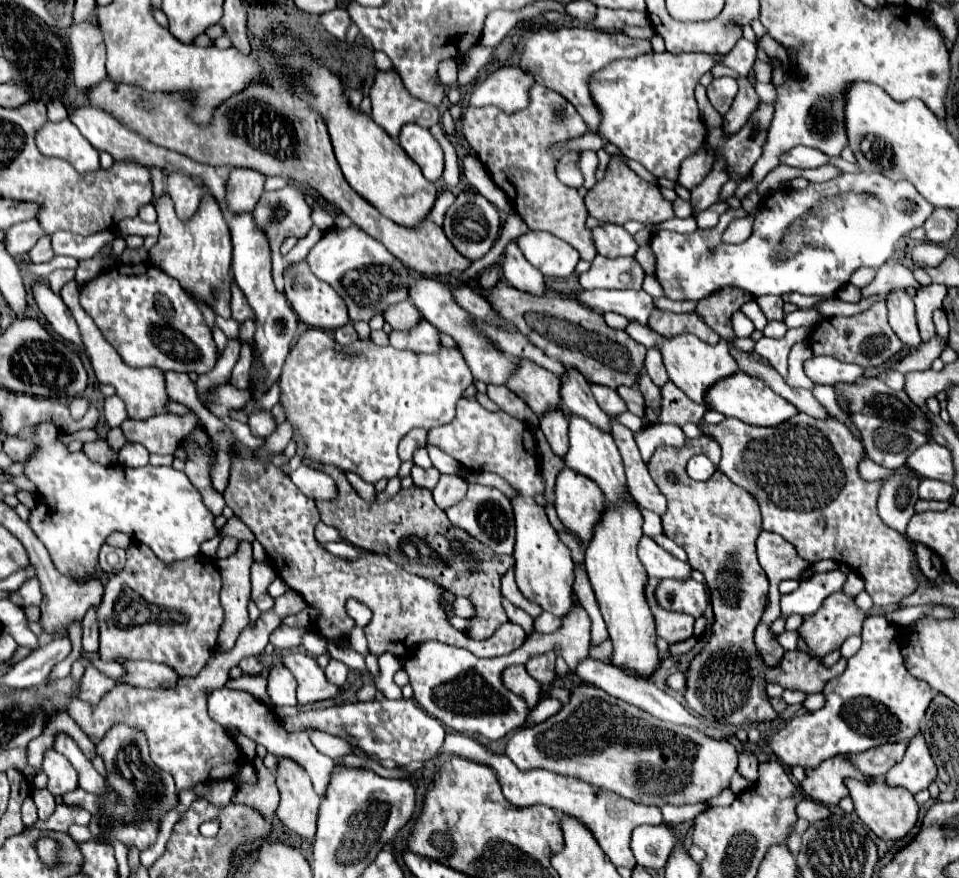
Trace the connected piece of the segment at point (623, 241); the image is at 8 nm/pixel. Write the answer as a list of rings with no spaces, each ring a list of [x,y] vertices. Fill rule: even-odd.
[[[606,223],[592,229],[592,239],[596,245],[598,254],[608,257],[620,257],[620,255],[634,255],[638,251],[638,243],[634,237],[618,225]]]

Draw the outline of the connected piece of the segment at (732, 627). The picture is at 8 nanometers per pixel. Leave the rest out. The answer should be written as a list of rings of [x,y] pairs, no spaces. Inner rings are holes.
[[[702,435],[698,439],[692,439],[692,451],[678,451],[676,447],[660,445],[654,451],[652,461],[648,463],[648,471],[654,479],[654,483],[658,485],[658,489],[668,499],[668,509],[662,515],[664,535],[670,537],[676,545],[680,545],[688,553],[690,567],[698,569],[704,575],[706,585],[710,589],[710,603],[714,609],[714,623],[712,623],[708,643],[698,655],[694,655],[694,659],[690,661],[690,667],[688,667],[686,691],[684,691],[686,705],[694,715],[698,715],[706,721],[728,723],[728,725],[736,725],[736,727],[750,727],[754,723],[774,721],[778,717],[778,713],[770,705],[766,685],[776,683],[786,689],[800,689],[804,693],[820,693],[830,679],[838,677],[844,671],[846,659],[840,659],[832,667],[824,667],[820,663],[820,659],[816,659],[810,653],[786,651],[782,657],[782,663],[778,663],[774,667],[770,667],[762,661],[762,657],[756,649],[756,643],[754,643],[754,631],[756,631],[756,625],[758,625],[762,613],[766,611],[770,583],[768,583],[764,569],[758,563],[758,557],[756,557],[756,539],[762,531],[760,509],[758,509],[758,501],[746,489],[740,489],[736,483],[728,481],[728,477],[718,469],[718,463],[720,463],[720,445],[716,445],[716,441],[712,441],[712,437]],[[698,453],[706,455],[716,465],[716,473],[708,481],[694,481],[686,473],[686,461]],[[666,471],[674,471],[678,477],[678,483],[668,483],[664,477]]]

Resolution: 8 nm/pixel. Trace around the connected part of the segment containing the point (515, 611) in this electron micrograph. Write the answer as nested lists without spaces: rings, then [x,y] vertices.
[[[506,597],[502,599],[502,607],[504,607],[504,611],[506,611],[506,615],[508,615],[508,619],[512,621],[512,623],[516,623],[516,625],[520,625],[522,629],[524,629],[526,635],[530,635],[533,631],[533,618],[530,617],[525,611],[522,609],[518,609],[518,607],[514,607]]]

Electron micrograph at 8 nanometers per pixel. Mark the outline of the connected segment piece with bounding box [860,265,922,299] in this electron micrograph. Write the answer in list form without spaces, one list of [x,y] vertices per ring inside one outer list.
[[[882,265],[882,269],[878,269],[878,273],[876,273],[876,279],[870,285],[866,285],[864,289],[860,289],[860,295],[862,295],[862,299],[868,299],[872,295],[886,295],[888,289],[896,289],[896,287],[920,289],[922,285],[914,279],[910,269],[906,269],[902,265],[894,265],[894,267]]]

